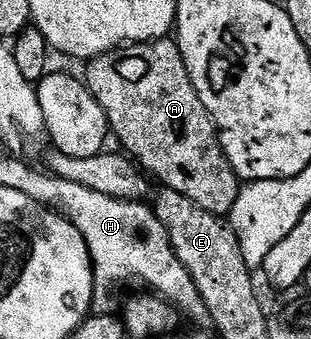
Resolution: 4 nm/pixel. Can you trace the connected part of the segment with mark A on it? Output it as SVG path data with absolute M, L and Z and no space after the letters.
M163 39L123 47L113 53L105 53L103 57L94 58L85 69L84 84L100 103L100 107L104 107L106 123L113 140L115 137L123 145L121 148L151 178L159 177L165 188L192 199L192 203L204 207L204 211L229 214L238 198L240 179L224 155L214 121L204 103L200 103L200 95L196 95L196 87L188 75L188 67L177 44L173 40Z

